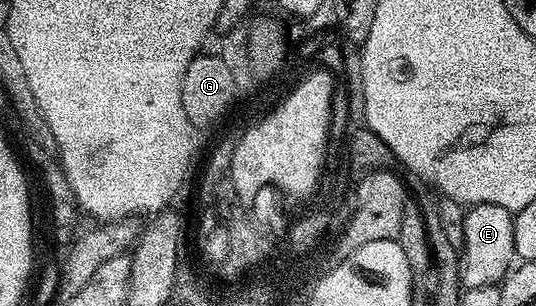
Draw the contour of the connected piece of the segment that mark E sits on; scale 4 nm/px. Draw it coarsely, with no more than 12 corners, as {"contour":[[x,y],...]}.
{"contour":[[476,204],[462,220],[462,287],[501,285],[514,216]]}

